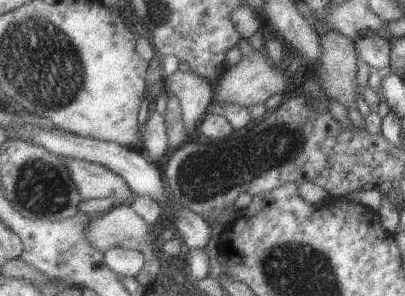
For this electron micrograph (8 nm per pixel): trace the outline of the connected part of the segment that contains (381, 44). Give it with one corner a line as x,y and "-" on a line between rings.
363,33
353,38
353,44
358,51
360,60
363,60
370,66
384,73
389,68
389,42
380,38
378,35

